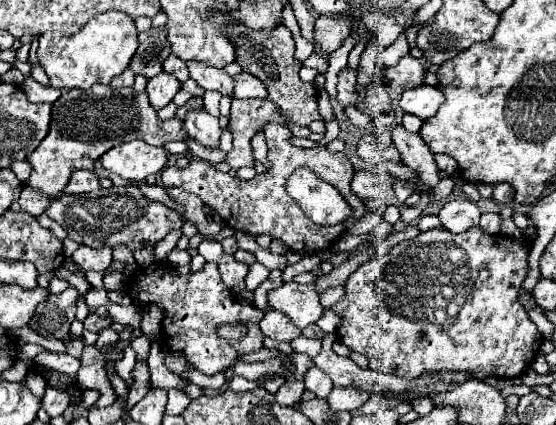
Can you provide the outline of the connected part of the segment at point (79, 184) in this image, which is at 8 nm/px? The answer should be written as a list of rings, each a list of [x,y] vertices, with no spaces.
[[[77,169],[71,173],[69,185],[63,189],[63,193],[89,193],[89,191],[97,191],[97,189],[101,189],[97,175],[93,171]]]

